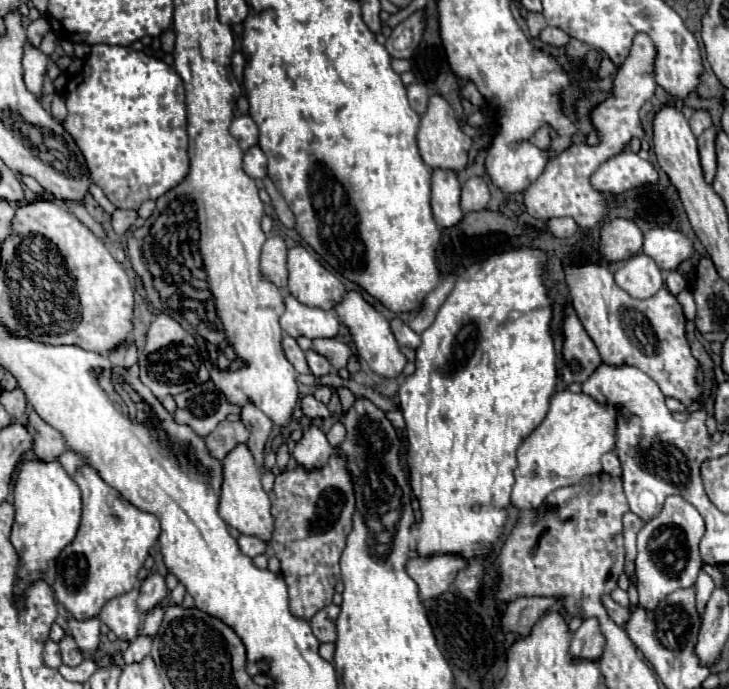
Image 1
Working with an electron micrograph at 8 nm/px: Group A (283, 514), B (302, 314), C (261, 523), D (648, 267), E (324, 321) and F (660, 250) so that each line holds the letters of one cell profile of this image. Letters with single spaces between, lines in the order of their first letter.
A
B E
C
D
F

